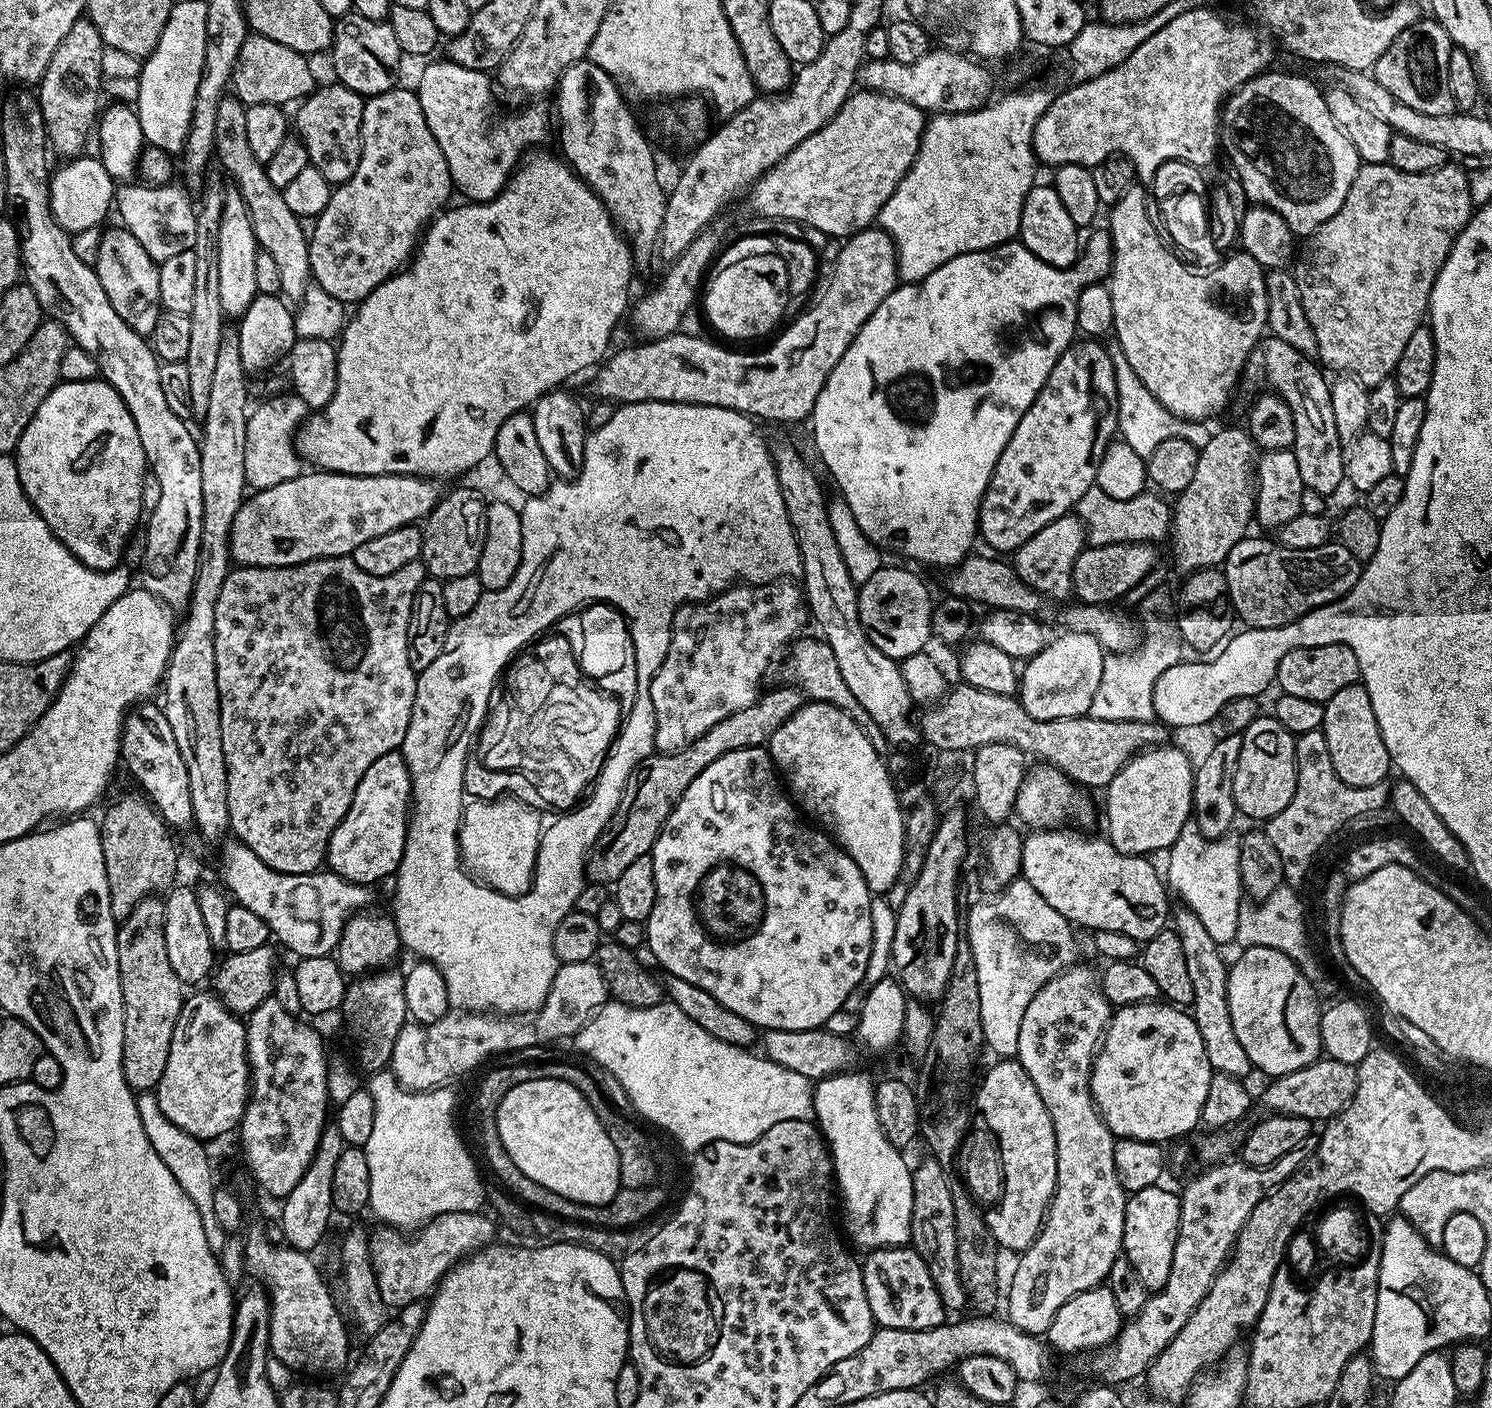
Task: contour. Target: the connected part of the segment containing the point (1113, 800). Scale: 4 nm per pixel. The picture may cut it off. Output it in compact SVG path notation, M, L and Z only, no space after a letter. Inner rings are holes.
M1157 746L1147 749L1139 756L1132 757L1131 762L1122 766L1118 774L1109 782L1106 795L1108 801L1104 804L1104 812L1108 815L1108 832L1106 839L1114 845L1117 852L1131 856L1153 854L1159 848L1171 849L1172 843L1184 825L1189 823L1192 815L1192 777L1194 771L1193 761L1188 761L1188 756L1180 748Z

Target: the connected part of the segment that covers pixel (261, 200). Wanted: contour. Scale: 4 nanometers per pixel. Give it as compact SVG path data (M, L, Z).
M225 94L222 102L218 102L214 156L218 164L220 160L221 166L232 175L231 183L242 194L242 202L246 202L259 251L273 256L278 265L278 275L282 281L280 296L288 302L300 302L312 277L306 228L300 225L303 224L301 217L286 206L282 189L270 182L267 167L260 164L250 151L250 141L246 135L246 105L234 94Z

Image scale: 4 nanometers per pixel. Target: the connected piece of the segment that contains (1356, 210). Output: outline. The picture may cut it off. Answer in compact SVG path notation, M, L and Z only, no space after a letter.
M1449 162L1441 166L1438 170L1430 170L1422 174L1410 174L1406 170L1398 170L1393 164L1365 164L1361 163L1358 171L1354 174L1354 182L1350 182L1350 190L1346 190L1346 202L1322 226L1314 229L1303 241L1304 249L1299 249L1298 259L1295 261L1294 275L1298 294L1302 298L1302 310L1306 310L1306 318L1310 318L1310 326L1314 330L1316 339L1315 355L1320 356L1319 363L1325 369L1333 368L1333 373L1347 374L1361 380L1365 386L1371 386L1389 379L1395 373L1398 366L1398 357L1402 355L1402 349L1406 347L1406 341L1410 334L1418 330L1425 323L1428 314L1428 303L1434 282L1458 238L1458 234L1468 225L1468 220L1472 217L1474 205L1471 200L1470 182L1468 172L1464 168Z

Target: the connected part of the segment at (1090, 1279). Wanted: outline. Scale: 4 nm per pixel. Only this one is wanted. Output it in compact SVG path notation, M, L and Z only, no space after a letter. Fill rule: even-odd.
M1077 962L1070 968L1058 973L1026 1006L1026 1015L1022 1018L1022 1027L1018 1034L1018 1050L1015 1059L1030 1074L1030 1082L1034 1082L1042 1102L1046 1102L1046 1110L1050 1114L1050 1122L1054 1126L1056 1139L1056 1189L1052 1195L1052 1203L1048 1205L1048 1215L1044 1217L1044 1225L1034 1238L1029 1248L1024 1249L1016 1269L1012 1272L1012 1285L1008 1288L1008 1312L1006 1319L1018 1330L1031 1336L1043 1337L1048 1331L1050 1322L1054 1322L1054 1314L1062 1310L1062 1306L1078 1294L1091 1288L1099 1288L1107 1281L1110 1266L1121 1259L1124 1246L1124 1206L1126 1193L1118 1182L1118 1174L1114 1170L1114 1146L1116 1140L1112 1132L1101 1118L1096 1103L1092 1101L1092 1063L1108 1021L1112 1019L1114 1008L1109 1003L1101 988L1101 977L1084 962Z

